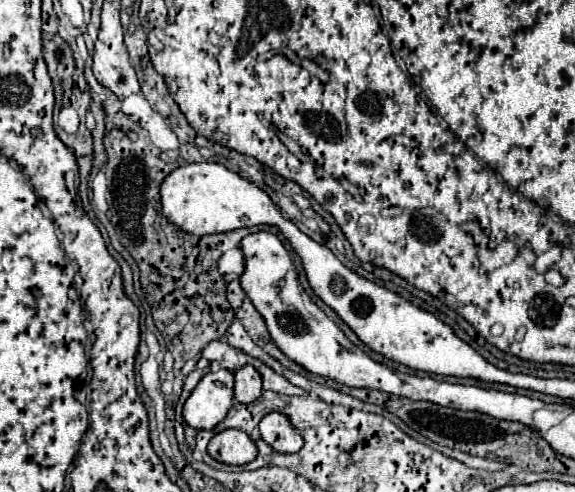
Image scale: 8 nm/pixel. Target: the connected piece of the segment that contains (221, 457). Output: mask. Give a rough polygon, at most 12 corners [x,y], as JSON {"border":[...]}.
{"border":[[223,430],[207,446],[211,458],[241,466],[257,456],[241,430]]}

